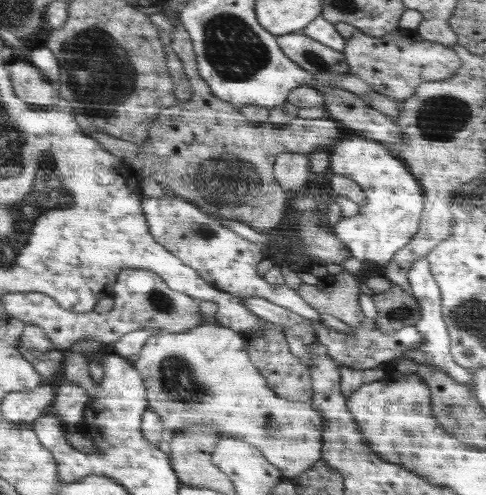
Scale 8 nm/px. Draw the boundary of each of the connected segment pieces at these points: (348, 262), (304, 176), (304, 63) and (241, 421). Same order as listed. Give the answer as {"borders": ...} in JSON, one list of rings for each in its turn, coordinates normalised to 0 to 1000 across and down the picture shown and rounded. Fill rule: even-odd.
{"borders":[[[[700,279],[689,285],[677,305],[679,343],[687,352],[702,352],[722,360],[741,376],[745,388],[757,398],[757,408],[741,416],[741,430],[730,438],[704,438],[683,457],[695,481],[720,503],[718,517],[704,533],[708,545],[737,556],[745,545],[749,529],[765,529],[774,537],[792,541],[807,533],[811,517],[856,477],[864,461],[866,438],[872,436],[874,390],[860,368],[858,358],[831,335],[831,325],[815,315],[807,301],[798,299],[798,289],[778,287],[770,281],[737,279]]],[[[580,309],[562,331],[570,366],[601,388],[628,380],[638,347],[642,329],[636,311]]],[[[619,63],[566,73],[584,107],[626,141],[679,162],[716,152],[718,127],[706,103],[687,101]]],[[[438,653],[379,673],[325,673],[302,695],[280,733],[296,760],[307,788],[307,820],[342,855],[344,867],[360,883],[368,869],[412,857],[461,865],[457,881],[486,881],[506,893],[523,893],[564,941],[570,941],[584,968],[605,966],[634,949],[654,927],[667,897],[669,844],[660,828],[638,812],[605,812],[580,804],[547,772],[543,760],[514,731],[510,691],[502,675],[465,659]]]]}

